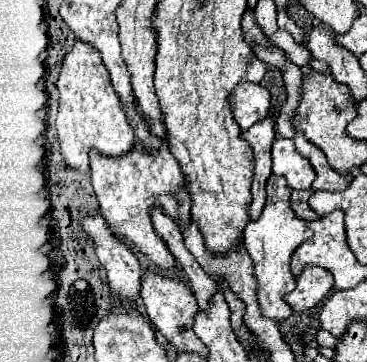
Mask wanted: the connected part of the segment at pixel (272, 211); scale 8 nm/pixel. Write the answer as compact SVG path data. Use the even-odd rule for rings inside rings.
M270 176L266 182L266 204L258 220L252 220L244 228L244 248L254 262L254 276L258 280L258 302L266 318L276 322L286 320L292 308L282 300L282 296L296 288L294 274L290 272L292 252L308 238L308 222L296 218L290 208L290 188L282 176Z

